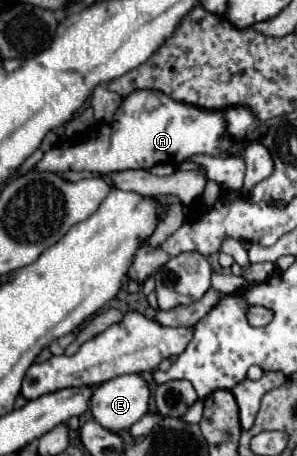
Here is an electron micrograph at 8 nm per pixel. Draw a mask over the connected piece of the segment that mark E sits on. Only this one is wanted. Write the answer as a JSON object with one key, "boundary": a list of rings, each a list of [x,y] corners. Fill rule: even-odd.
{"boundary":[[[130,373],[98,385],[90,399],[90,409],[102,427],[122,431],[132,427],[148,411],[148,403],[150,389],[144,377]]]}

